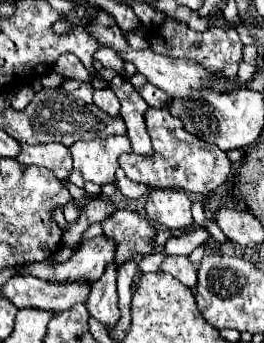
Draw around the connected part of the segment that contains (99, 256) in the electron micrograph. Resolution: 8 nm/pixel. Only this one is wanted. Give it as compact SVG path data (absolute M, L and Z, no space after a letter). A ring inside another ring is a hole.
M102 235L90 241L82 241L70 261L54 263L52 259L46 259L42 263L16 267L16 271L40 277L48 283L74 283L74 281L94 283L96 279L100 279L106 265L114 261L114 251L116 251L116 243L104 239Z

